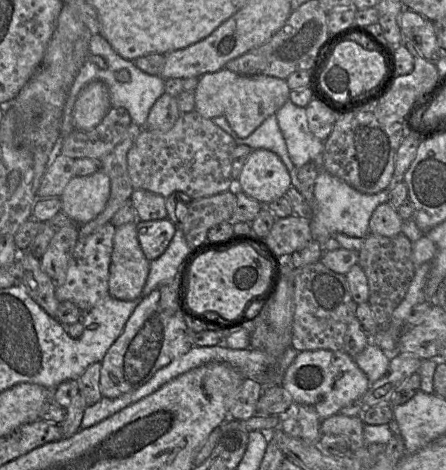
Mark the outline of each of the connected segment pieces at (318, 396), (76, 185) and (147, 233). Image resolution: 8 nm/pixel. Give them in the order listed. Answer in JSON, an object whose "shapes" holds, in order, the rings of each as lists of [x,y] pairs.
{"shapes":[[[[326,349],[300,351],[282,380],[282,387],[291,394],[295,404],[312,406],[322,419],[338,414],[344,406],[362,398],[370,384],[353,357],[344,350]]],[[[100,168],[89,176],[75,176],[66,185],[60,200],[62,211],[77,225],[94,220],[110,196],[110,178]]],[[[169,219],[139,221],[137,235],[141,248],[149,261],[161,256],[176,231],[176,226]]]]}

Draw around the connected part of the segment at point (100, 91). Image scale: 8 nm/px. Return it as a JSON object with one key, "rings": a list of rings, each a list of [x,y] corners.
{"rings":[[[102,81],[88,84],[79,94],[73,111],[75,130],[90,131],[98,126],[111,109],[110,93]]]}

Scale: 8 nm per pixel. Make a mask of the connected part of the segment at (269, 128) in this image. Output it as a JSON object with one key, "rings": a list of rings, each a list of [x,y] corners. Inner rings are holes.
{"rings":[[[276,114],[269,116],[249,137],[241,139],[233,131],[228,120],[224,116],[213,119],[214,123],[229,134],[237,145],[246,145],[251,149],[266,149],[277,154],[285,164],[292,186],[296,188],[310,203],[313,210],[313,188],[304,186],[298,178],[298,169],[292,162],[285,139],[279,128]]]}

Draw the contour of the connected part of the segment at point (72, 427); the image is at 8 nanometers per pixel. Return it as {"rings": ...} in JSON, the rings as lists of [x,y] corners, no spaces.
{"rings":[[[77,379],[60,383],[52,393],[52,400],[66,411],[65,419],[60,423],[64,438],[69,438],[81,429],[81,421],[87,404],[83,398]]]}

